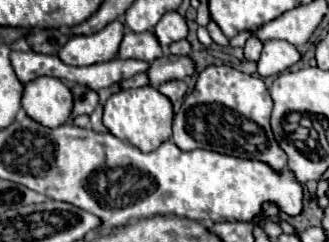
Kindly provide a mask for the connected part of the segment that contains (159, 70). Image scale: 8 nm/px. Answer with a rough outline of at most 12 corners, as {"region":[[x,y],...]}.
{"region":[[162,56],[150,62],[152,86],[194,74],[190,56]]}

